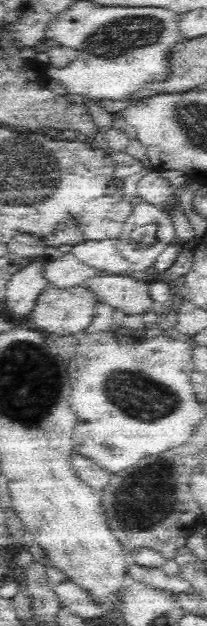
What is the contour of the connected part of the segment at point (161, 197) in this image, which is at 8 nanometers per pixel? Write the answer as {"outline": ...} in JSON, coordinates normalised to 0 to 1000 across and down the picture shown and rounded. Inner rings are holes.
{"outline":[[[739,272],[725,278],[710,278],[710,281],[691,281],[691,284],[681,284],[681,288],[671,288],[667,296],[652,299],[652,302],[662,304],[662,315],[681,315],[681,321],[691,318],[686,323],[700,323],[710,326],[729,326],[734,329],[758,329],[773,335],[787,335],[792,339],[812,339],[807,332],[812,329],[802,329],[821,321],[845,321],[860,326],[870,326],[860,321],[850,321],[836,315],[831,315],[831,304],[836,304],[836,297],[821,297],[816,291],[807,288],[797,288],[797,284],[778,283],[773,278],[773,272]]]}

